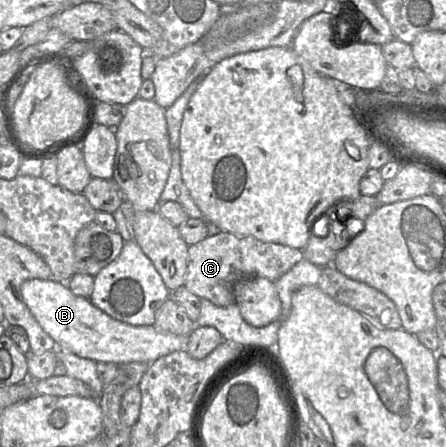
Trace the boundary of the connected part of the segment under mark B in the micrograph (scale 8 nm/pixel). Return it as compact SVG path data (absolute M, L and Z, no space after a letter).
M29 279L20 287L23 301L43 330L55 341L57 347L95 362L113 362L118 365L130 362L153 363L158 358L174 351L187 349L189 335L175 335L162 332L154 325L133 326L116 320L91 303L89 298L75 295L67 282L55 280Z

